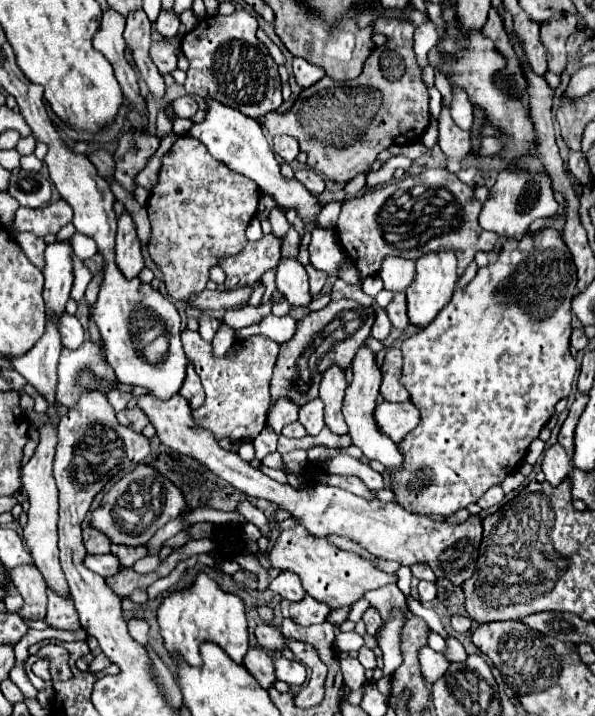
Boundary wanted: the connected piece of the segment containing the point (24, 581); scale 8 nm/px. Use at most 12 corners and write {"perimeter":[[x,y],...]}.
{"perimeter":[[34,565],[12,569],[22,615],[46,617],[46,581]]}

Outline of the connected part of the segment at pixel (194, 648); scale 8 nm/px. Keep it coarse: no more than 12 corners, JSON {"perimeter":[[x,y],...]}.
{"perimeter":[[206,573],[158,609],[164,647],[196,665],[210,641],[248,651],[242,599]]}

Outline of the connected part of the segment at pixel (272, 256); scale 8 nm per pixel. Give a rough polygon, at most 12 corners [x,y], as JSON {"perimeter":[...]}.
{"perimeter":[[274,235],[224,259],[226,289],[250,287],[280,261]]}

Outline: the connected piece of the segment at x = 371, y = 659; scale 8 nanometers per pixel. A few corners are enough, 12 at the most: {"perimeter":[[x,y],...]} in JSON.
{"perimeter":[[368,647],[358,651],[364,669],[376,667],[376,655]]}

